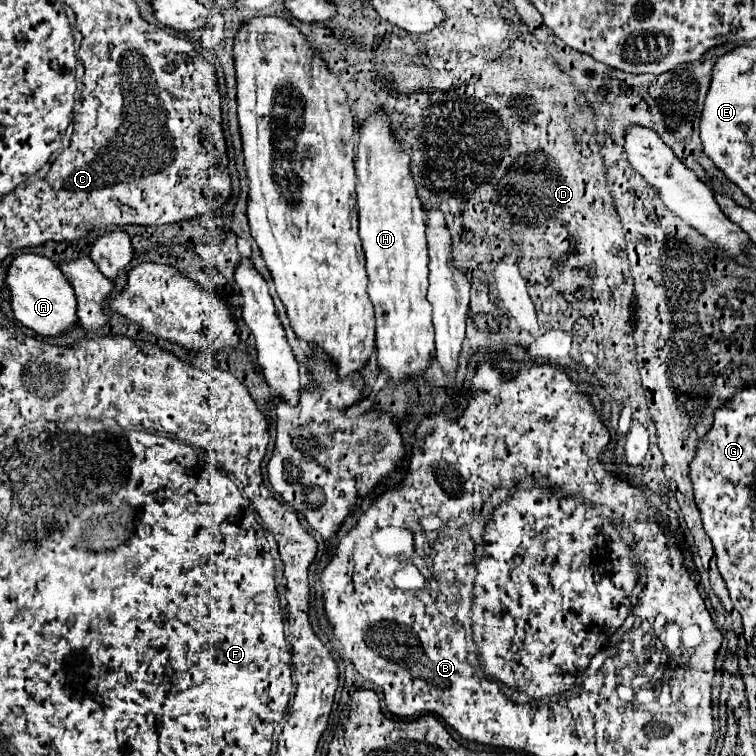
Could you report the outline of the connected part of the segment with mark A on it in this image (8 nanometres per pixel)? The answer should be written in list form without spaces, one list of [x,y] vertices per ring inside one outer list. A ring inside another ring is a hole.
[[[19,254],[11,260],[5,284],[9,288],[9,300],[15,320],[31,328],[41,336],[57,336],[77,322],[75,294],[59,266],[41,254]]]

